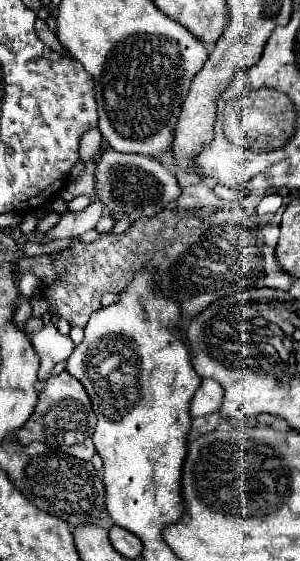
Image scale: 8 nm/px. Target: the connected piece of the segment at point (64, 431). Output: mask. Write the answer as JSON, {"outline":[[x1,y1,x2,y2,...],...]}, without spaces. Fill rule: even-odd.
{"outline":[[62,371,60,375,50,377,44,383,44,389,40,391,40,397,38,397,38,405,36,405,34,413,30,415,30,419,16,431,16,439,22,445,40,441,40,443,46,443,48,447,60,449,68,455,90,461,90,457,96,453,94,443,92,443,94,427,96,427,96,417,90,407,90,397,86,395,82,383,76,377]]}

